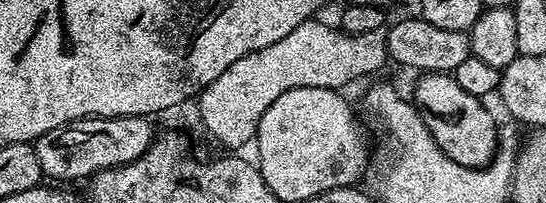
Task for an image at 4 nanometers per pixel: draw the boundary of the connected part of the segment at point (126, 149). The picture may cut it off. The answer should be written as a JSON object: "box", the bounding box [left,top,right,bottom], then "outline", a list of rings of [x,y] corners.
{"box":[34,117,154,181],"outline":[[[84,117],[81,121],[72,121],[63,129],[55,129],[46,135],[37,137],[34,144],[40,163],[40,170],[45,178],[57,177],[60,181],[76,181],[100,173],[103,169],[113,169],[137,161],[145,153],[154,140],[151,120],[148,117]]]}

